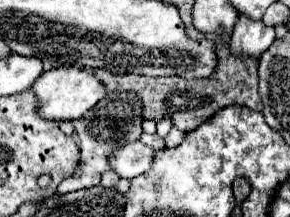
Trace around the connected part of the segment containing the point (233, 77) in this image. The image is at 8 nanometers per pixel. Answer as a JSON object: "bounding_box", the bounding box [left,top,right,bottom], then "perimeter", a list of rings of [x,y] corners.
{"bounding_box":[94,34,262,131],"perimeter":[[[208,34],[208,39],[216,45],[216,54],[220,63],[216,67],[216,73],[210,79],[182,79],[182,77],[140,77],[138,75],[112,75],[104,69],[94,69],[98,79],[104,81],[108,93],[124,91],[134,93],[142,101],[144,109],[142,115],[146,119],[160,121],[164,117],[170,117],[174,125],[180,131],[192,131],[204,121],[208,121],[218,109],[224,109],[228,105],[246,105],[248,109],[262,111],[262,99],[258,95],[258,61],[250,61],[250,57],[234,57],[231,53],[230,43],[225,43],[215,34]]]}

